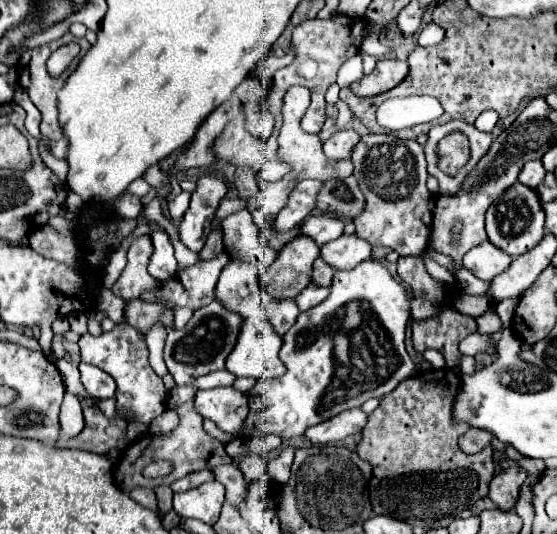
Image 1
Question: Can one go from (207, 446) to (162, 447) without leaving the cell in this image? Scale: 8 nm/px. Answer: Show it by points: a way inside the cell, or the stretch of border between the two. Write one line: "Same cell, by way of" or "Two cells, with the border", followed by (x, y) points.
Same cell, by way of (178, 438)

